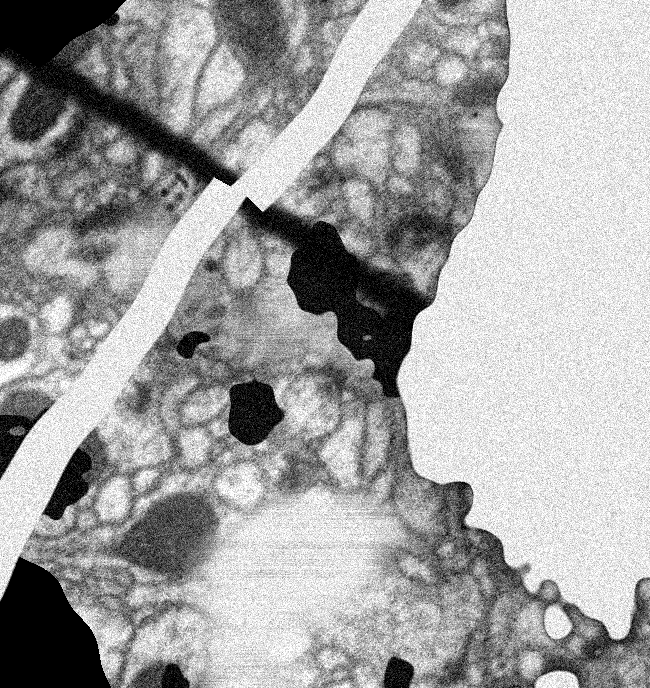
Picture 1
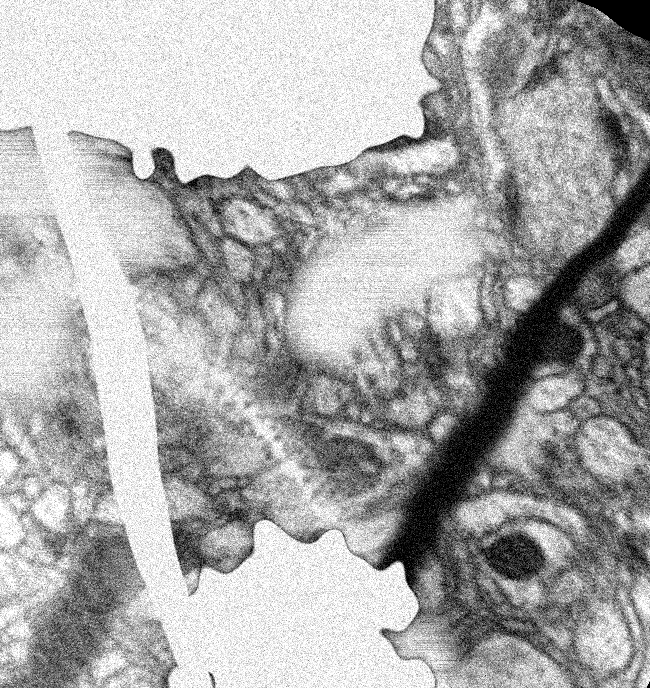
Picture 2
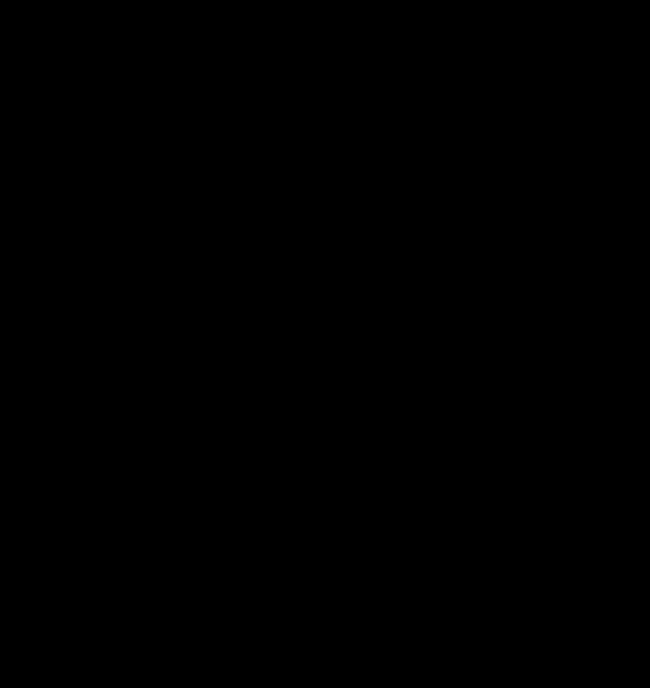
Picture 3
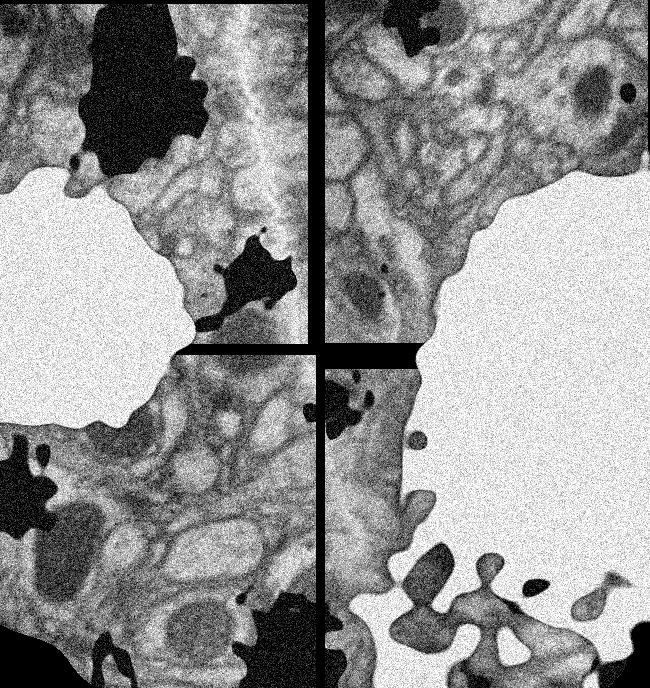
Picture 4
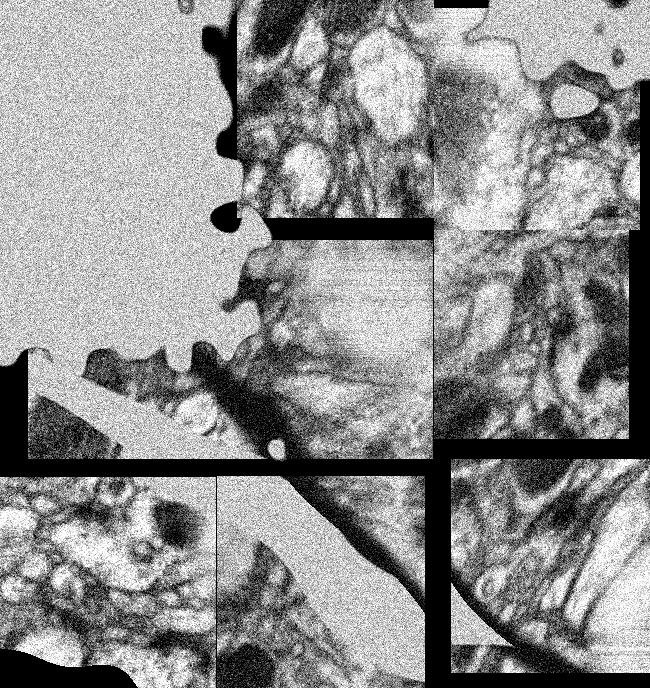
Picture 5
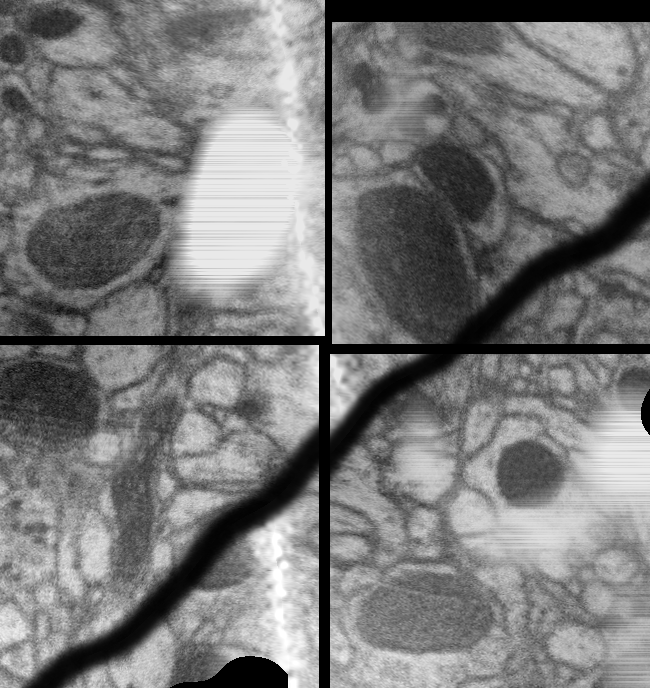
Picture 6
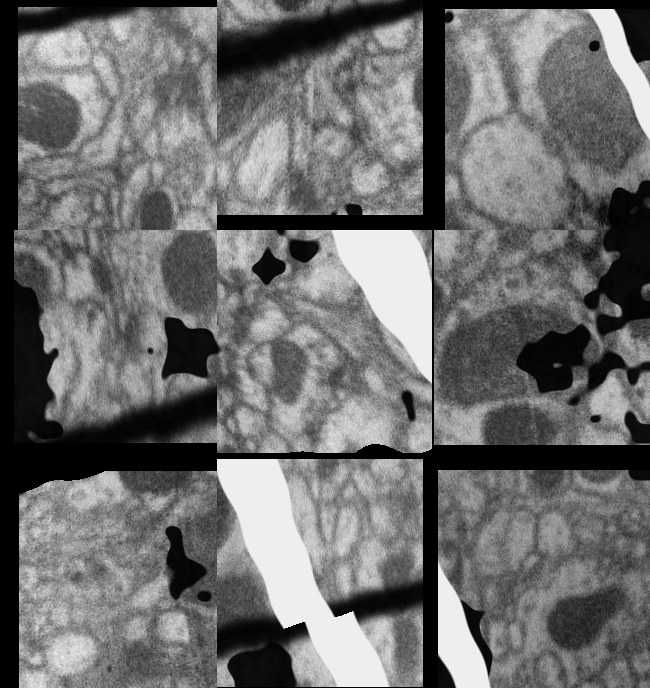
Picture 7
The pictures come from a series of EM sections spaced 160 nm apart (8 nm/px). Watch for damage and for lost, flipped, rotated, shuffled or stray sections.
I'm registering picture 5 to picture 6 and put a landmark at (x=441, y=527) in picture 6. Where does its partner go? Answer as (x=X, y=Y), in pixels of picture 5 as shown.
(x=176, y=400)

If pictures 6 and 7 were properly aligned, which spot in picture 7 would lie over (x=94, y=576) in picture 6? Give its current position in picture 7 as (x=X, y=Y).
(x=51, y=657)

